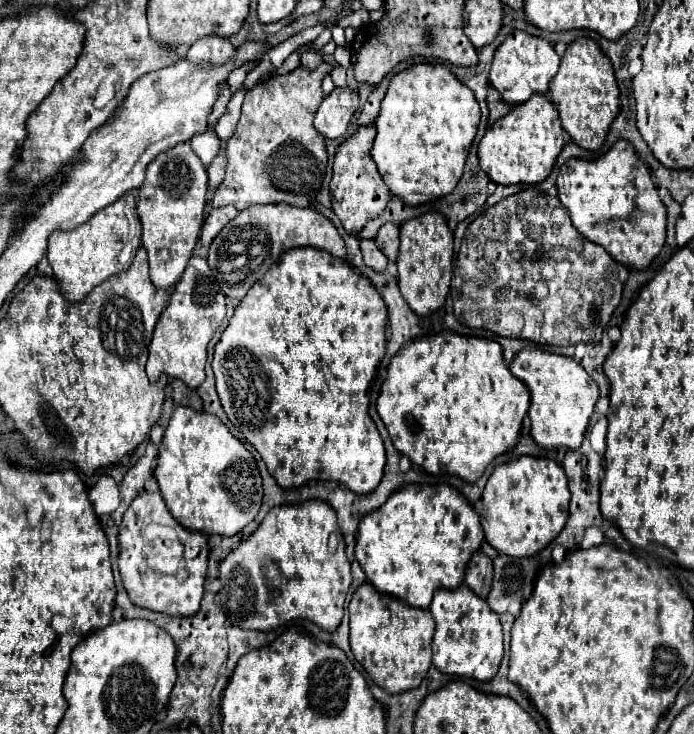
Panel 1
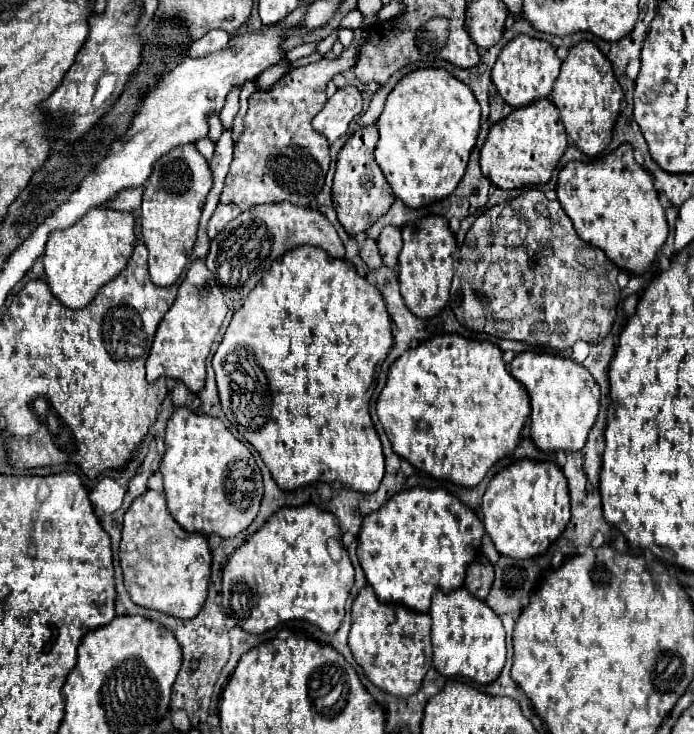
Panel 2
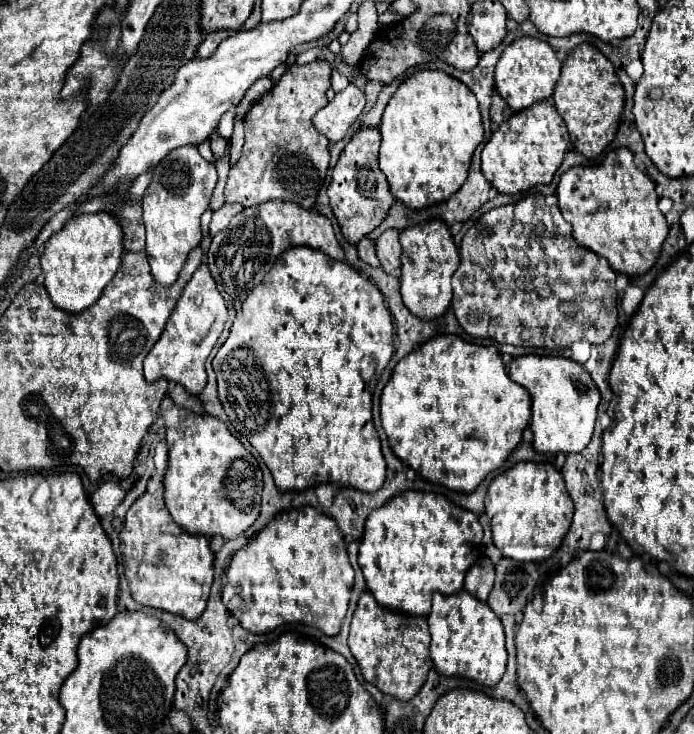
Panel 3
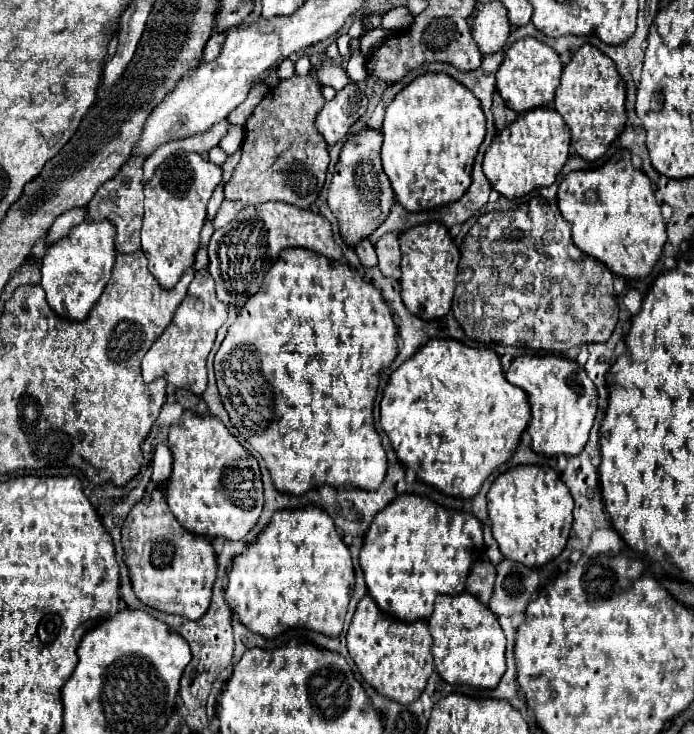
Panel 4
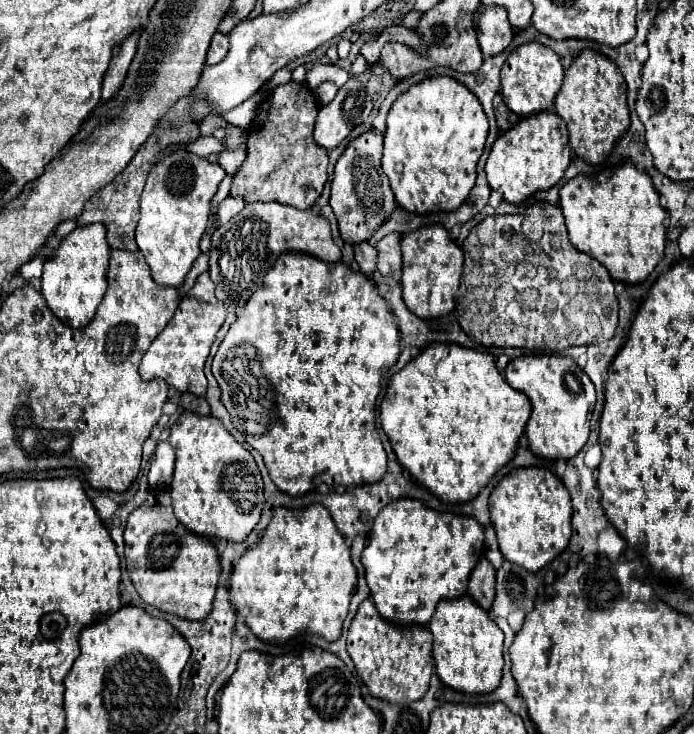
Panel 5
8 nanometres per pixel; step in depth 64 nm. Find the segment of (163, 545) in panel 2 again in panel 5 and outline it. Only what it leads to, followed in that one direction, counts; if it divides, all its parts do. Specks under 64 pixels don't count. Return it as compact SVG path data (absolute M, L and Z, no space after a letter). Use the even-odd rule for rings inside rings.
M154 490L142 506L130 512L124 544L130 580L146 604L188 620L204 620L210 614L220 576L218 552L212 540L186 530L176 520L168 492Z

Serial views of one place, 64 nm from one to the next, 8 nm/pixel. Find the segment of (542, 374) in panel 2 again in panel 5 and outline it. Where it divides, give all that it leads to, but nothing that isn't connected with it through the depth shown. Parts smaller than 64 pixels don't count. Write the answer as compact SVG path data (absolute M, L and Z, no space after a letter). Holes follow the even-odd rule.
M560 354L520 356L504 372L506 382L524 392L532 402L532 416L526 424L530 450L542 458L572 458L588 440L590 414L596 404L596 390L584 370L572 358Z

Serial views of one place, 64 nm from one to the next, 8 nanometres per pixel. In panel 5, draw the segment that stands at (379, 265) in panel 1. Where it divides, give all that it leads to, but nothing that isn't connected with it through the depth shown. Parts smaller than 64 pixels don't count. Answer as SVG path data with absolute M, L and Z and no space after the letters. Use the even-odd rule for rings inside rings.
M368 242L354 246L354 254L356 254L356 262L364 274L372 274L376 270L378 254L376 254L376 248L372 248Z

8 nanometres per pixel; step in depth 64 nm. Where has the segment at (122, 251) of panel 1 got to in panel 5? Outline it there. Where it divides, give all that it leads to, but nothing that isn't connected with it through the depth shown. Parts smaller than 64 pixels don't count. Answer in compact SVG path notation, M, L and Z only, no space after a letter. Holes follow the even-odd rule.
M104 224L78 226L60 242L56 254L44 262L42 294L50 310L54 310L54 314L64 324L72 328L80 328L92 320L106 292L108 264L110 264L110 248L108 248Z

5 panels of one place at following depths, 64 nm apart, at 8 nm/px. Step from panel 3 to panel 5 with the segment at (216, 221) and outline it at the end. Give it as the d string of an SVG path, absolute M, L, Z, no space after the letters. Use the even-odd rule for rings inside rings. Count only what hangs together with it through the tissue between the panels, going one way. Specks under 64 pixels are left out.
M226 198L224 202L220 202L218 206L218 224L226 224L232 216L236 216L240 210L244 208L244 200L240 198Z

